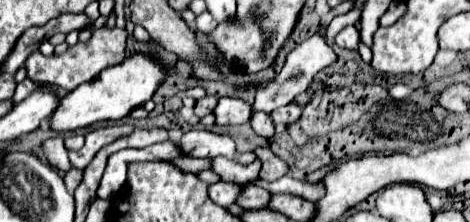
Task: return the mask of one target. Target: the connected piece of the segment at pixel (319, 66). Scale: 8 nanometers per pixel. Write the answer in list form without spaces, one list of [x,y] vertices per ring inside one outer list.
[[[320,31],[318,35],[312,35],[308,41],[300,43],[300,45],[288,55],[286,65],[284,65],[284,69],[278,73],[278,77],[276,77],[272,83],[268,83],[264,89],[260,89],[260,91],[256,93],[254,109],[256,109],[256,111],[270,113],[272,109],[278,109],[278,107],[282,107],[282,105],[288,105],[290,101],[294,101],[296,95],[300,95],[302,91],[306,91],[306,87],[310,85],[312,77],[314,77],[318,71],[322,71],[324,67],[328,67],[328,65],[334,63],[334,61],[336,61],[336,53],[326,45],[322,31]]]

